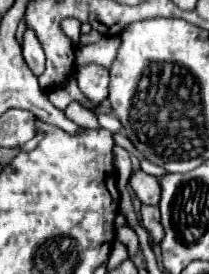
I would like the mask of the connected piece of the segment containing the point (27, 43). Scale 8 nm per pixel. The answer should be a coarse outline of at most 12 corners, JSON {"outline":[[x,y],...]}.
{"outline":[[24,32],[24,60],[34,76],[44,70],[40,42]]}

